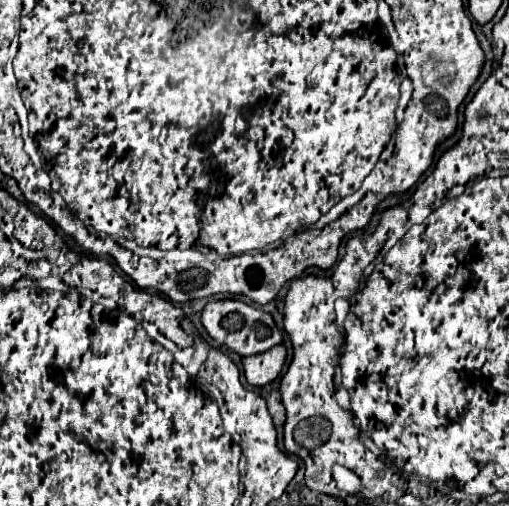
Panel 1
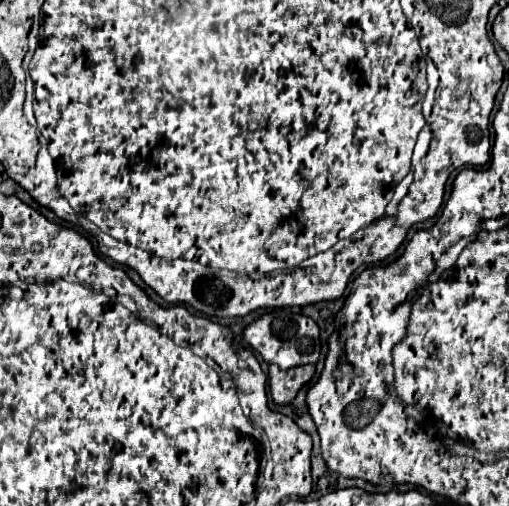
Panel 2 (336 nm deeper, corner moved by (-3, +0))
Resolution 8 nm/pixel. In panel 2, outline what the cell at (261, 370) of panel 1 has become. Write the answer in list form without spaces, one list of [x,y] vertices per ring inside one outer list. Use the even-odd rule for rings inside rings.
[[[279,366],[269,368],[269,384],[275,404],[289,404],[295,400],[297,392],[313,378],[315,366],[297,366],[289,370],[281,370]]]

